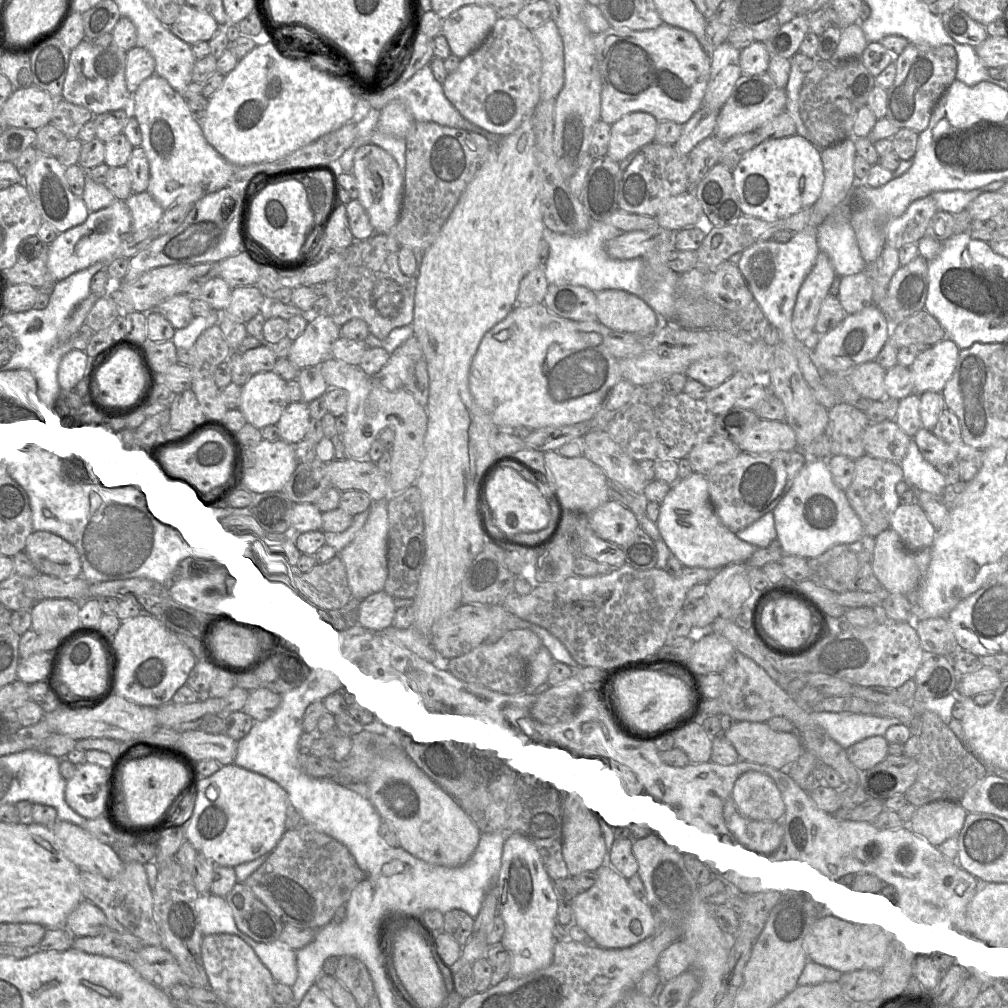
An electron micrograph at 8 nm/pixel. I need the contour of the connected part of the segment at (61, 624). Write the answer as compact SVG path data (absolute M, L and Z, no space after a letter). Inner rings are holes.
M49 598L30 608L31 628L42 635L60 637L80 625L80 602L69 598Z

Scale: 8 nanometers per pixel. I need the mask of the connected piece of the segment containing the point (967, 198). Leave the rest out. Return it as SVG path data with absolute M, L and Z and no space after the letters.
M996 181L970 191L939 191L931 194L929 197L934 199L939 211L959 213L966 210L970 203L981 194L996 192L1003 186L1004 183Z

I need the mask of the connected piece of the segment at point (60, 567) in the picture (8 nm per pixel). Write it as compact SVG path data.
M33 531L24 552L39 573L58 578L81 574L81 561L75 546L52 531Z

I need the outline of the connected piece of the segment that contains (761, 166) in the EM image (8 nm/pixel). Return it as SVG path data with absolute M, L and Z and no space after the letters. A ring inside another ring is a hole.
M800 135L763 141L749 150L732 174L742 214L767 221L812 207L821 195L825 179L821 150Z

